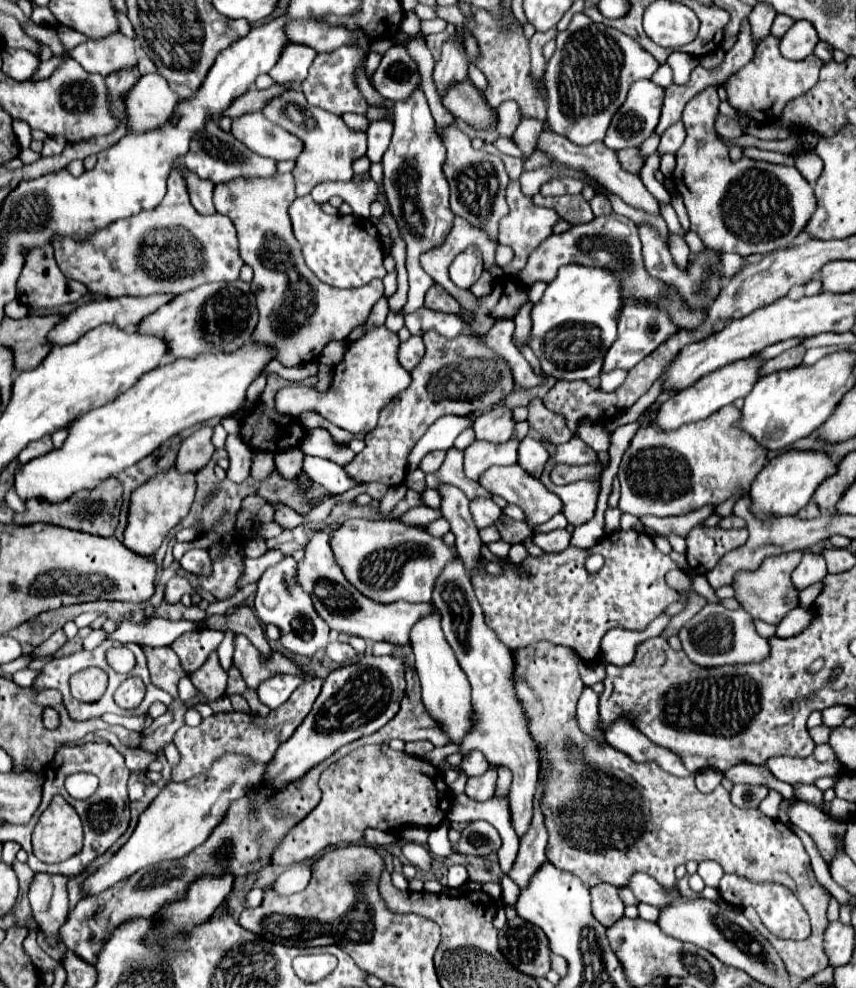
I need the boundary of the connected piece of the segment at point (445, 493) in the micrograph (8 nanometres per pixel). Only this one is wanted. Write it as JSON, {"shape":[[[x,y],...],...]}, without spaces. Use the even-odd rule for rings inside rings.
{"shape":[[[442,484],[438,490],[442,494],[440,512],[442,512],[442,518],[446,518],[452,526],[452,532],[456,536],[458,554],[462,556],[462,560],[466,560],[468,570],[478,568],[482,540],[478,536],[478,528],[472,520],[472,514],[468,512],[470,500],[466,498],[466,494],[460,488],[454,488],[448,484]]]}

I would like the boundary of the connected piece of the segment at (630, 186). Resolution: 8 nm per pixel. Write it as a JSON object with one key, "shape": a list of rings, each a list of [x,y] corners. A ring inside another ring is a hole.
{"shape":[[[544,130],[544,132],[538,136],[538,140],[536,140],[536,150],[544,152],[552,162],[558,162],[558,164],[564,164],[564,166],[570,166],[570,168],[574,168],[574,170],[580,170],[580,172],[588,174],[594,182],[598,182],[600,186],[604,186],[604,188],[608,188],[610,192],[618,194],[618,196],[620,196],[624,202],[628,202],[630,206],[642,208],[642,210],[646,210],[646,212],[650,212],[650,214],[658,214],[658,212],[660,212],[658,200],[646,190],[646,186],[642,184],[640,176],[622,170],[622,166],[620,166],[620,162],[618,162],[618,158],[616,158],[616,152],[610,150],[610,148],[606,148],[604,142],[590,144],[590,146],[582,148],[582,146],[570,144],[570,140],[566,140],[564,136],[558,136],[558,134],[550,132],[550,130]]]}

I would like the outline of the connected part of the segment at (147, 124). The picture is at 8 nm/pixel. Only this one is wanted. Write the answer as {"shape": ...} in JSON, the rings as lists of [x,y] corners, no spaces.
{"shape":[[[146,74],[126,98],[130,130],[140,134],[162,126],[178,104],[176,92],[158,74]]]}

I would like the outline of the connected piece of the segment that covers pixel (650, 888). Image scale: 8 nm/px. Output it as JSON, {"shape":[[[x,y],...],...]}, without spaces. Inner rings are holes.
{"shape":[[[638,872],[632,876],[628,888],[634,892],[634,896],[638,896],[640,902],[646,902],[650,906],[656,906],[656,908],[666,908],[672,904],[672,896],[670,892],[666,892],[654,878]]]}

